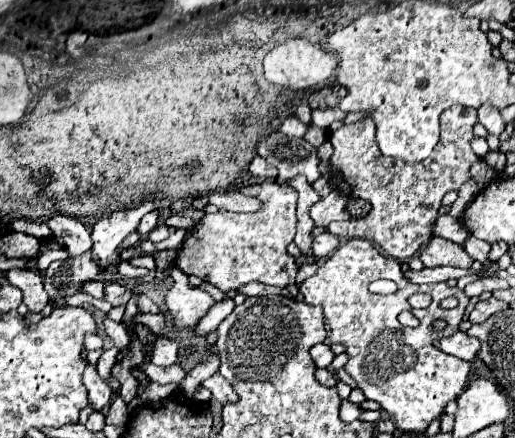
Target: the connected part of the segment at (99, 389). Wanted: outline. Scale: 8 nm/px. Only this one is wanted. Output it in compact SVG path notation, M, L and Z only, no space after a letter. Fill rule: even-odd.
M91 364L87 366L87 370L83 374L83 384L89 392L89 404L93 406L95 412L101 412L109 404L113 390L99 378L95 366L91 366Z

